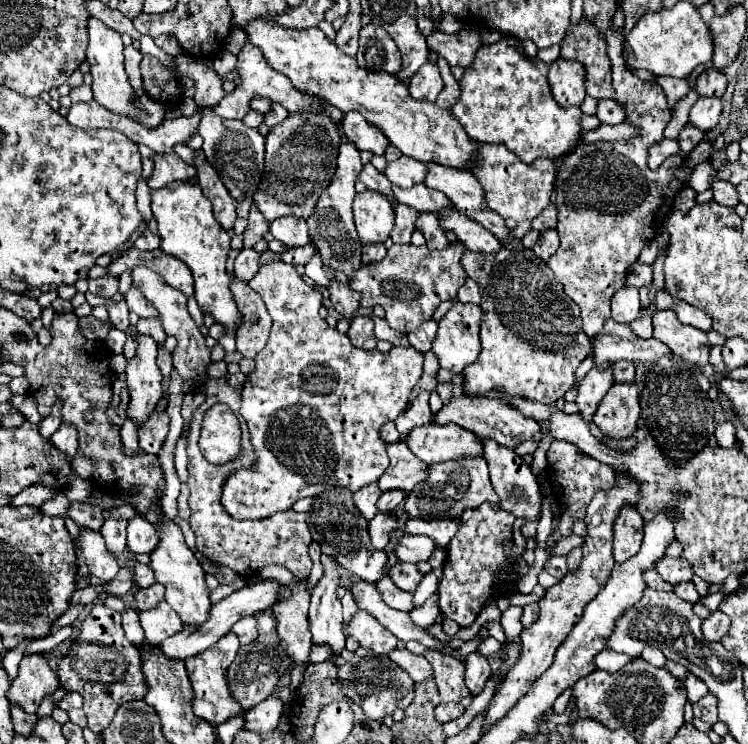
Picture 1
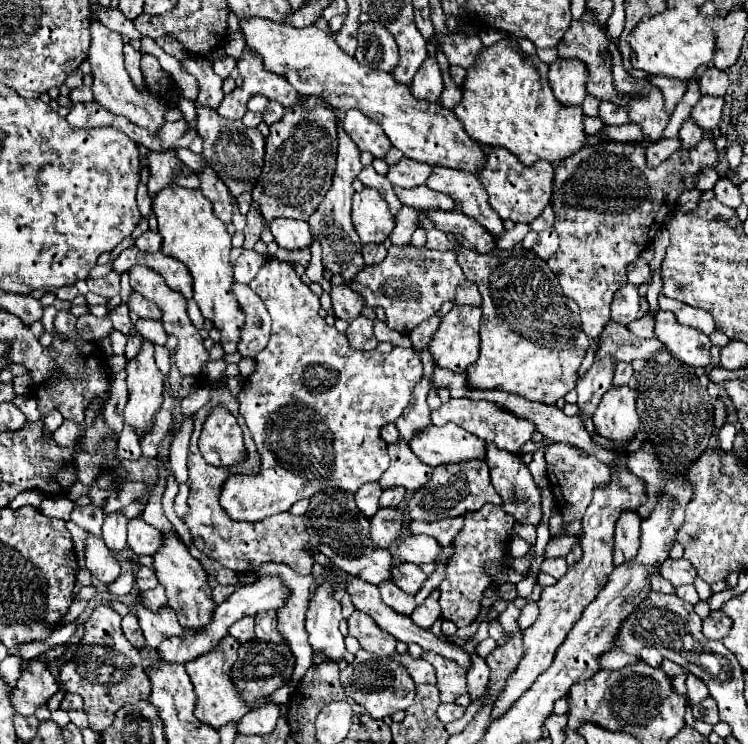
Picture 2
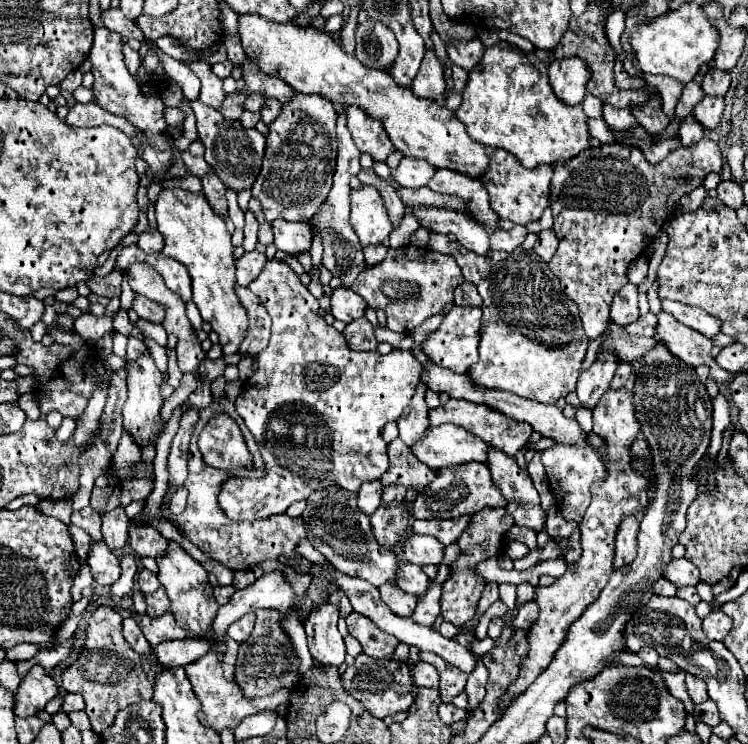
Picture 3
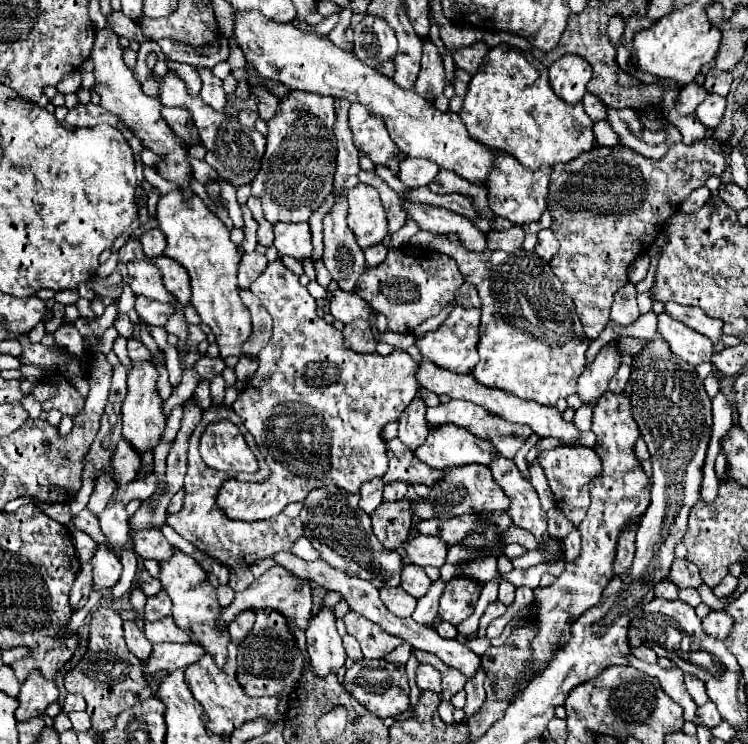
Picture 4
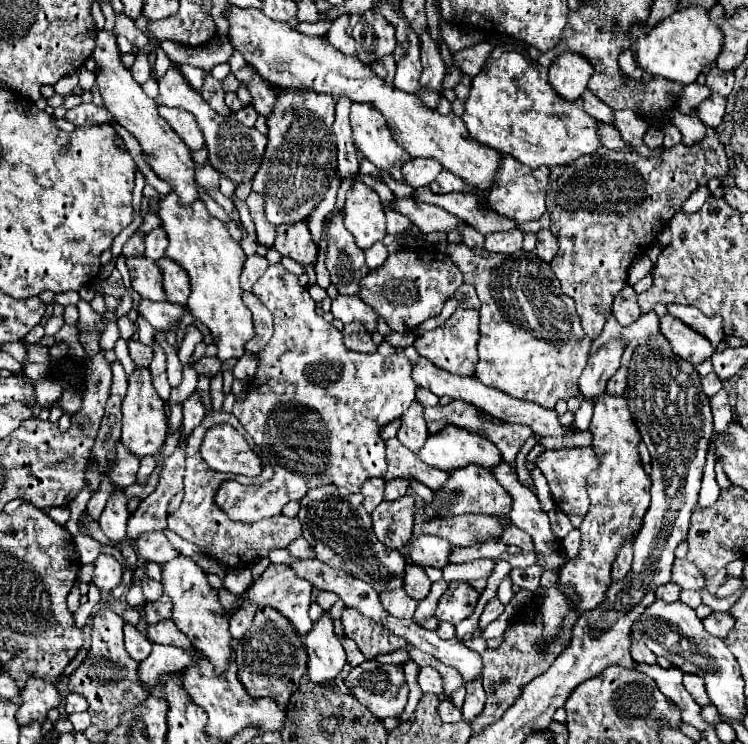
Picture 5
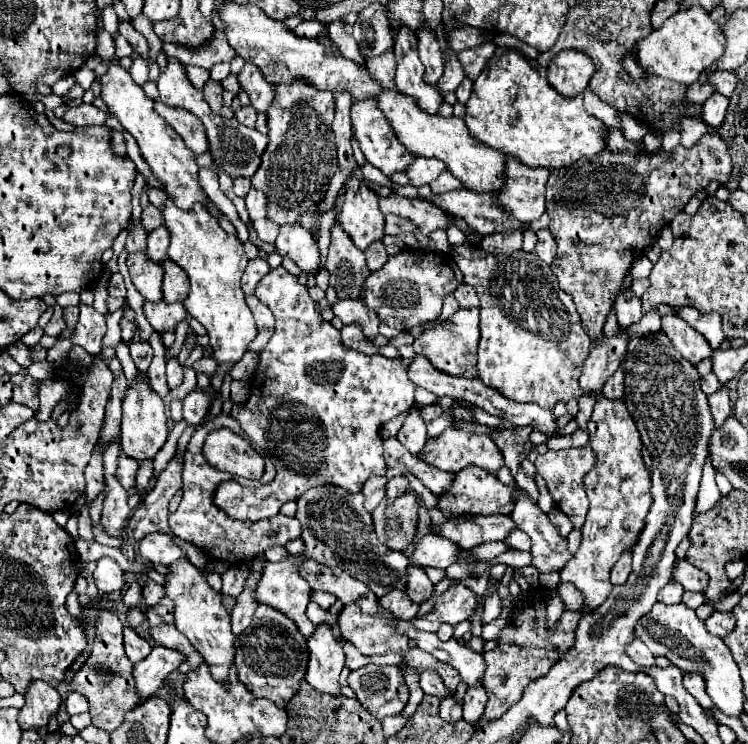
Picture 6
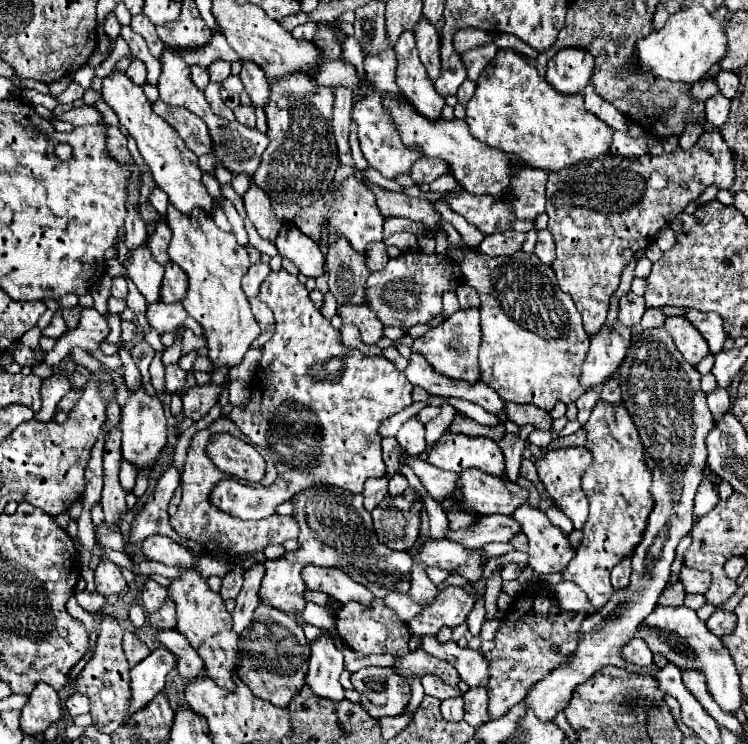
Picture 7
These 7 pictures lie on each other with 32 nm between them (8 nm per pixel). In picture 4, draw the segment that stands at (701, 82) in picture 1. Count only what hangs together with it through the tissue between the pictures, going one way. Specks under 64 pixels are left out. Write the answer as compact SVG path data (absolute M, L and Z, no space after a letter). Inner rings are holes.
M710 68L706 78L704 78L704 88L706 88L708 94L726 96L730 92L730 84L732 84L732 74L722 72L718 68Z

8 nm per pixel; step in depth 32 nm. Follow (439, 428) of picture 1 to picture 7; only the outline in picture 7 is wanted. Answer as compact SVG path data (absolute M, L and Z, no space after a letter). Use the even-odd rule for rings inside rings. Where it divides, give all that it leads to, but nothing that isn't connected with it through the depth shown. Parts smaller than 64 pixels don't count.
M448 430L430 448L428 462L452 472L462 472L466 468L480 468L492 476L504 472L504 456L494 440L486 436L448 434Z

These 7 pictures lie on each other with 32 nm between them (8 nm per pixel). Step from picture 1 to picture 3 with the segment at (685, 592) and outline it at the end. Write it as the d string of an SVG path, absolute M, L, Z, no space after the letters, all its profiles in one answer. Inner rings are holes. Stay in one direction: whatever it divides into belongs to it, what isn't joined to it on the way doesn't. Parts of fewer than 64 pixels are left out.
M684 586L684 588L678 588L676 596L678 596L678 598L682 598L682 600L686 600L686 602L690 602L692 606L696 606L696 604L700 602L700 596L698 596L698 592L696 592L696 588L694 588L694 586Z

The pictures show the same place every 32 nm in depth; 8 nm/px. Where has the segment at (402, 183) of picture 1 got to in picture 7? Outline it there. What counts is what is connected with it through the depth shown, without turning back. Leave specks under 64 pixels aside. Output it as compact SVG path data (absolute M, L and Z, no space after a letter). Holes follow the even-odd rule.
M420 158L412 164L412 172L410 172L410 178L414 180L414 184L430 184L434 182L438 176L450 172L448 164L440 158Z

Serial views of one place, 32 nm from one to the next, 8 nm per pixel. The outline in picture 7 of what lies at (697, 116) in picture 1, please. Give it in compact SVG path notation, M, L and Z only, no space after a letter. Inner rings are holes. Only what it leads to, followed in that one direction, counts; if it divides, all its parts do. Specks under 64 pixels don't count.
M714 94L712 98L706 100L706 122L710 122L712 126L722 126L728 118L728 110L730 110L730 100L722 94Z

